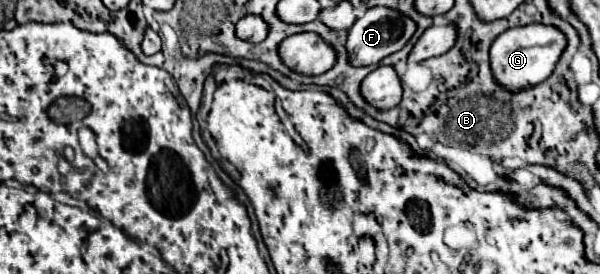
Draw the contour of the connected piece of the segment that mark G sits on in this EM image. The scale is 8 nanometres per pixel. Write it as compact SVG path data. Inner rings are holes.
M529 24L523 28L505 30L503 34L499 34L499 38L495 38L489 50L493 78L495 82L499 82L499 86L511 90L513 94L515 90L527 90L551 76L563 50L565 50L565 36L553 26Z

